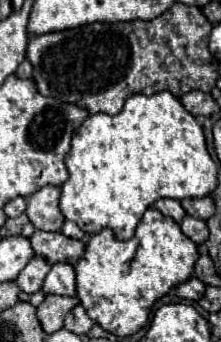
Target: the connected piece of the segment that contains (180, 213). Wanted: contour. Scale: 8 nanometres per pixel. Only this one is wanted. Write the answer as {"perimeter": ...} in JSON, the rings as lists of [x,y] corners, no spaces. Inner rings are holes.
{"perimeter":[[[160,198],[160,200],[154,204],[154,208],[158,208],[164,216],[174,218],[176,222],[182,222],[182,218],[186,216],[186,212],[184,212],[184,208],[180,206],[180,202],[178,202],[178,200],[172,200],[172,198]]]}

